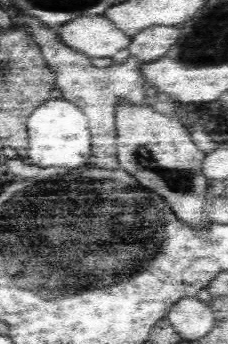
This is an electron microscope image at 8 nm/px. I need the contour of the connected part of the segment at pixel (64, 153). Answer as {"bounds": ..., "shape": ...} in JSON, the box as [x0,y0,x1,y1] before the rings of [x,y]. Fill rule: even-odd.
{"bounds":[27,100,93,170],"shape":[[[47,100],[41,108],[37,108],[33,112],[33,116],[29,116],[29,124],[27,124],[27,132],[29,132],[29,164],[35,164],[39,168],[69,168],[69,170],[77,170],[81,166],[87,166],[87,158],[91,154],[93,148],[93,132],[89,128],[89,120],[85,118],[85,112],[81,108],[77,108],[77,104],[69,102],[69,100]]]}

